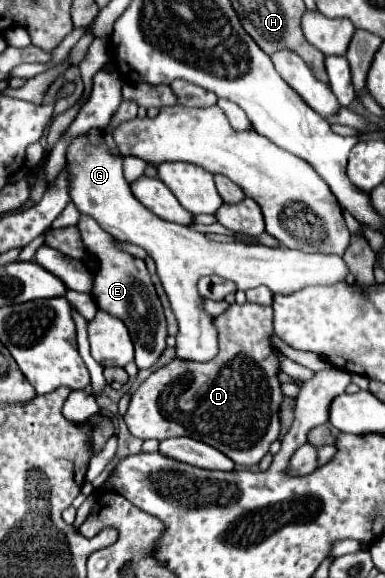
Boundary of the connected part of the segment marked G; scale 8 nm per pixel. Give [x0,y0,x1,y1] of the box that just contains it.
[68,136,348,362]

